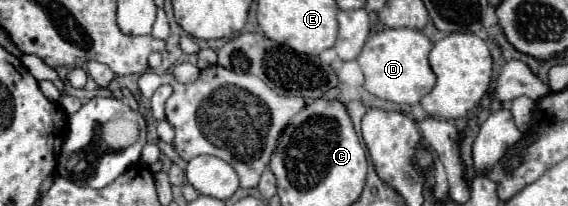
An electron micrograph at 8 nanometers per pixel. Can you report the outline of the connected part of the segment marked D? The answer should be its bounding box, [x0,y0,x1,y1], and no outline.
[357,28,437,104]

